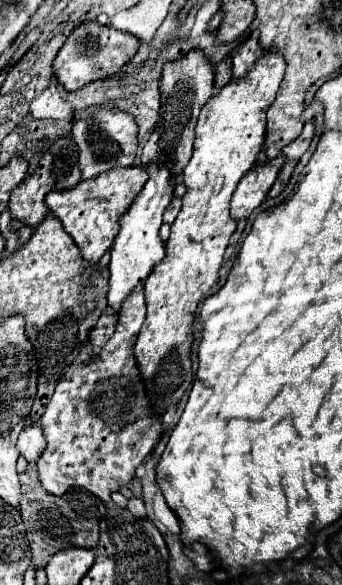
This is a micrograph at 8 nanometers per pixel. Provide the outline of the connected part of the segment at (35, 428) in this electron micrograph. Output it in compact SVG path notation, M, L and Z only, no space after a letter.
M40 422L26 424L26 428L18 436L18 450L20 450L20 454L28 462L34 462L34 460L40 458L44 448L46 448L46 440L44 440L44 432L42 432L42 424Z

